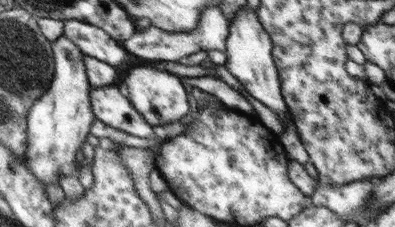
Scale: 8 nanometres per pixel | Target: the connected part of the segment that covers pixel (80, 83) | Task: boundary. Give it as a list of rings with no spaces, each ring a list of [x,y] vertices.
[[[61,35],[53,43],[56,57],[56,77],[49,90],[44,92],[29,110],[29,132],[27,132],[27,152],[24,160],[28,169],[43,184],[57,184],[61,176],[73,174],[75,156],[87,134],[91,132],[96,114],[91,103],[93,86],[88,81],[84,51],[72,39]]]

